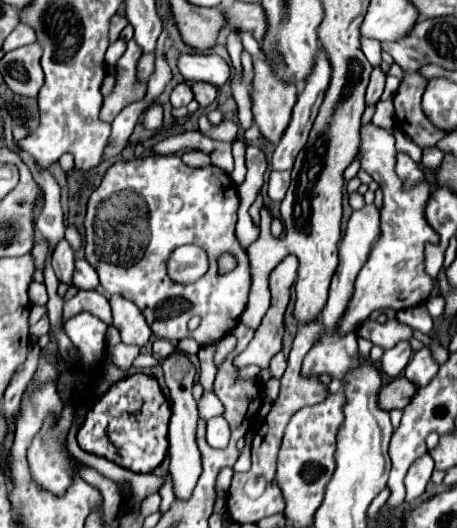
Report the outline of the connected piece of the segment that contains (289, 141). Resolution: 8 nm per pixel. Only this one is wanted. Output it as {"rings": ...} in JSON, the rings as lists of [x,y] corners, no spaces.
{"rings":[[[318,50],[318,56],[316,56],[316,66],[314,66],[314,72],[308,76],[304,88],[300,88],[300,94],[298,94],[298,102],[294,106],[294,112],[292,112],[292,120],[286,128],[286,132],[282,134],[276,150],[274,150],[274,156],[272,156],[272,168],[282,172],[282,170],[292,170],[294,166],[294,158],[298,154],[298,150],[306,144],[308,140],[308,134],[310,134],[310,128],[314,126],[314,120],[316,120],[316,114],[318,114],[318,108],[324,100],[324,92],[330,84],[330,62],[326,58],[326,54],[322,50]]]}

